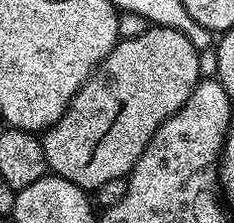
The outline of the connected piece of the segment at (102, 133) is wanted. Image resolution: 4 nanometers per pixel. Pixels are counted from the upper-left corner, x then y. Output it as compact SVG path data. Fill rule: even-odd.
M149 26L146 29L138 36L118 39L107 58L97 65L84 86L73 95L65 113L45 129L40 142L52 175L67 178L67 182L75 182L75 186L86 190L103 186L103 182L108 182L110 178L128 177L157 127L179 111L187 98L191 98L193 87L203 76L201 60L197 57L200 56L199 49L174 28Z

